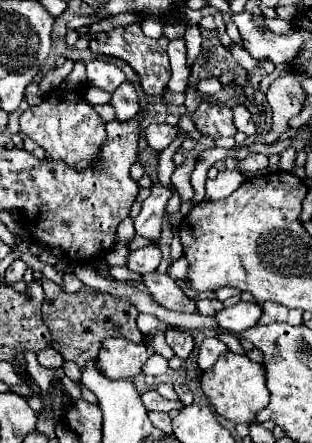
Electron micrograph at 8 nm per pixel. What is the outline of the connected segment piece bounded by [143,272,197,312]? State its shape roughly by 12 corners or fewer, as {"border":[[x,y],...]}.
{"border":[[149,272],[143,284],[157,304],[197,312],[167,274]]}

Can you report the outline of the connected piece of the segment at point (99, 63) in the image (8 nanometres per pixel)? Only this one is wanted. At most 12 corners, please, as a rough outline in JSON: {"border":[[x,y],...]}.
{"border":[[103,60],[87,64],[87,84],[113,94],[125,82],[115,64]]}

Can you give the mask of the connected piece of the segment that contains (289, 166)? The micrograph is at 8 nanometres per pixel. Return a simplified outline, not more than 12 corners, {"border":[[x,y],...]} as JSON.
{"border":[[290,147],[281,153],[279,170],[291,172],[296,151]]}

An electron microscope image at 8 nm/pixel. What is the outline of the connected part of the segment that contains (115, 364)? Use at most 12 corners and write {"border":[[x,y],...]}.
{"border":[[107,338],[97,356],[113,380],[135,378],[153,346]]}

